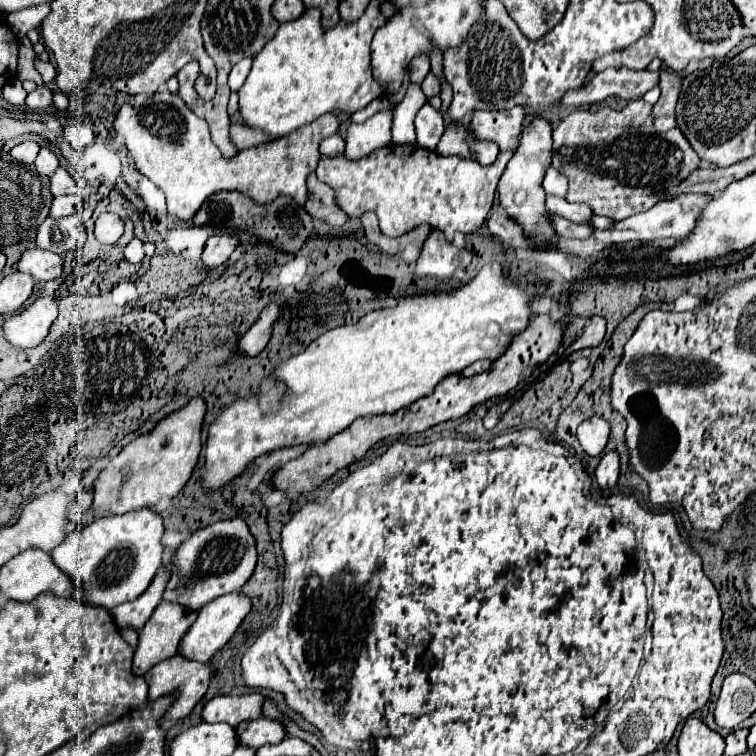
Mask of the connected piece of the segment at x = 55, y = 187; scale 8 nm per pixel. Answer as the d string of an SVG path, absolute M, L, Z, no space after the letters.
M60 166L56 168L54 176L50 178L52 182L52 194L54 196L62 196L62 194L76 194L76 182L72 180L72 176Z

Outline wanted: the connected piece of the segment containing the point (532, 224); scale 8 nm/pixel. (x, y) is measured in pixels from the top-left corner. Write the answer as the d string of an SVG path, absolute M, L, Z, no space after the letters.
M544 118L534 120L520 138L520 146L512 160L508 162L500 182L498 182L498 192L500 192L500 204L504 210L524 226L526 234L534 240L534 244L542 246L550 240L554 240L554 228L550 226L548 218L544 216L546 206L544 206L544 190L542 190L542 180L552 162L552 126Z

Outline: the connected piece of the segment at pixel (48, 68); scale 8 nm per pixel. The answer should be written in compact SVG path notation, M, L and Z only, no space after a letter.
M36 60L36 70L40 72L40 76L42 76L42 80L48 84L48 82L52 82L54 78L56 78L56 70L54 70L54 66L50 64L50 62L42 62L42 60Z

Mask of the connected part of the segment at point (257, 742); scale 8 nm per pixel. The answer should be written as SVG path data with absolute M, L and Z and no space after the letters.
M258 718L252 722L242 722L236 726L238 744L248 748L260 748L264 744L276 744L284 740L284 726L270 718Z

